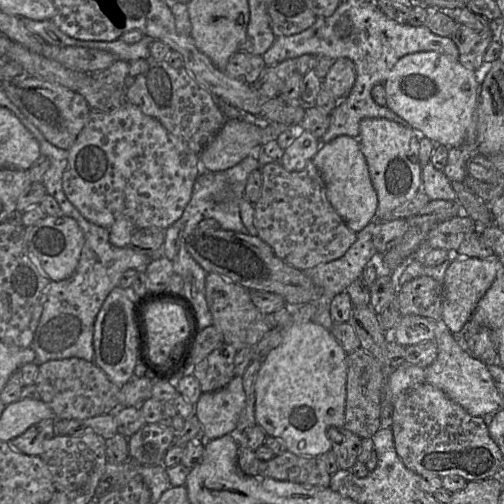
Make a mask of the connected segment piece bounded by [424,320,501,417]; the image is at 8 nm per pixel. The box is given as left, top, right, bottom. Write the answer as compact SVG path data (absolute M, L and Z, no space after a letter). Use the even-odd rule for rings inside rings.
M435 321L437 326L434 341L437 344L438 356L432 364L424 368L426 383L445 392L451 400L462 406L474 417L483 417L486 414L499 411L501 396L487 365L460 347L444 321Z

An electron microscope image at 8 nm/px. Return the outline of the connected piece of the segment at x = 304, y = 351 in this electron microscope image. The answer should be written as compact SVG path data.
M282 307L275 311L273 314L266 315L270 320L271 324L281 328L282 341L274 349L270 350L267 355L263 358L260 370L258 371L255 381L255 421L268 436L280 438L285 442L287 451L302 457L318 457L324 453L327 453L332 449L332 445L327 436L327 429L331 426L343 428L345 425L345 409L346 409L346 382L347 382L347 356L348 354L344 351L341 345L337 342L335 337L332 335L330 330L327 330L323 326L314 323L313 321L306 323L292 323L291 307Z

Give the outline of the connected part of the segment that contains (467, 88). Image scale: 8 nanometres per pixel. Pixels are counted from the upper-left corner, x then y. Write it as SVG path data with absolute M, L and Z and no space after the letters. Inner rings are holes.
M435 51L415 52L401 57L383 83L386 92L386 107L406 120L411 129L420 130L432 141L448 147L461 146L464 142L476 142L479 91L481 84L476 79L476 70L464 67L458 59Z

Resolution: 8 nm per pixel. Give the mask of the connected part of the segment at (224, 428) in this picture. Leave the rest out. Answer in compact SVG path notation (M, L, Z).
M235 376L224 388L203 393L195 404L195 415L201 423L205 440L220 438L235 431L246 405L241 376Z

